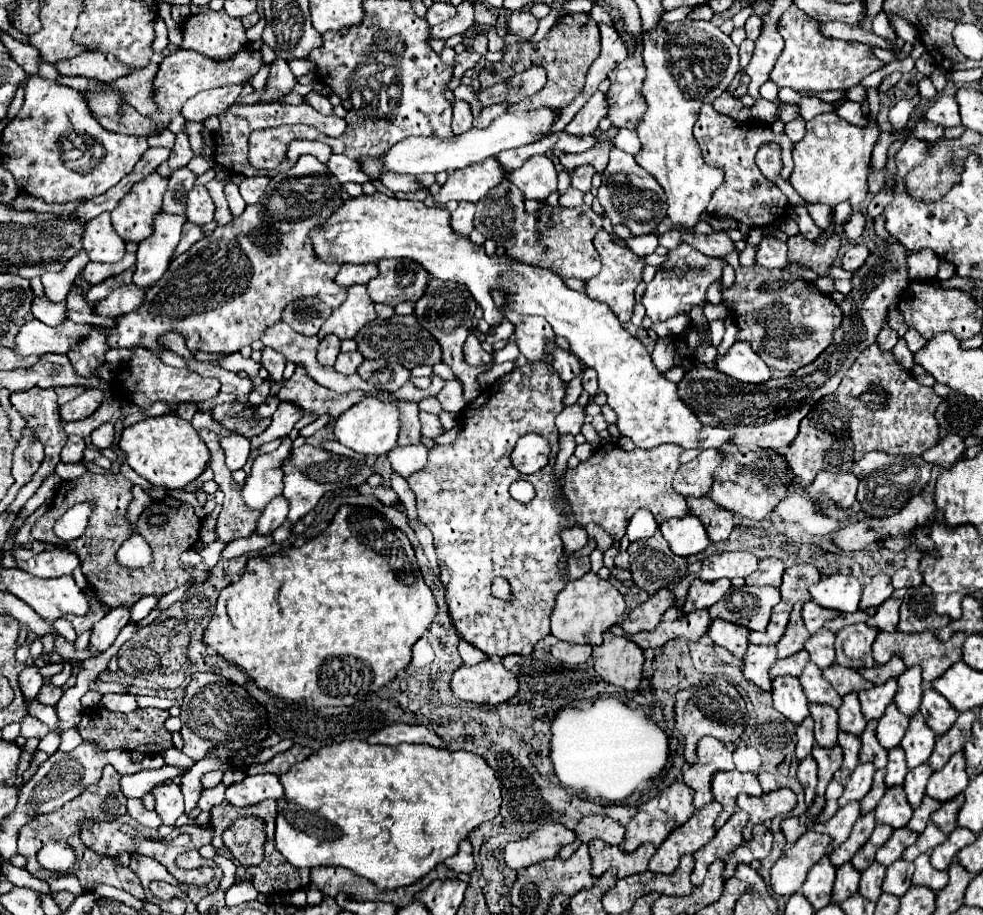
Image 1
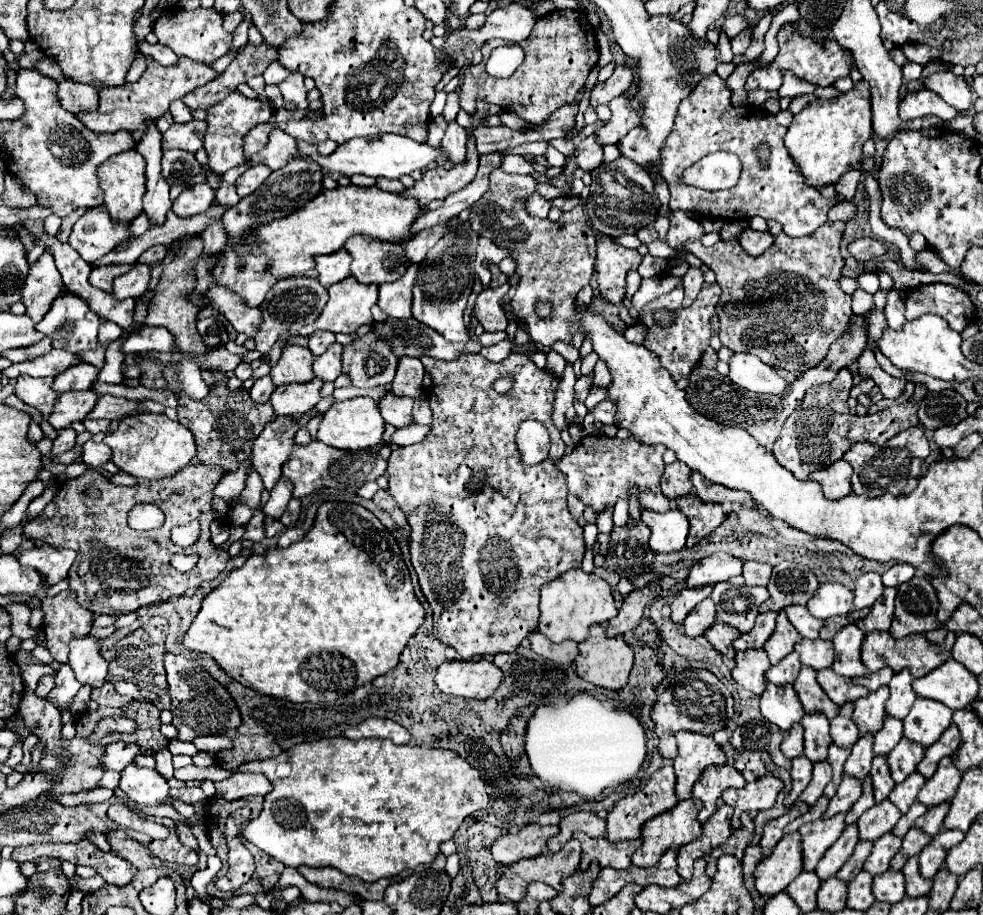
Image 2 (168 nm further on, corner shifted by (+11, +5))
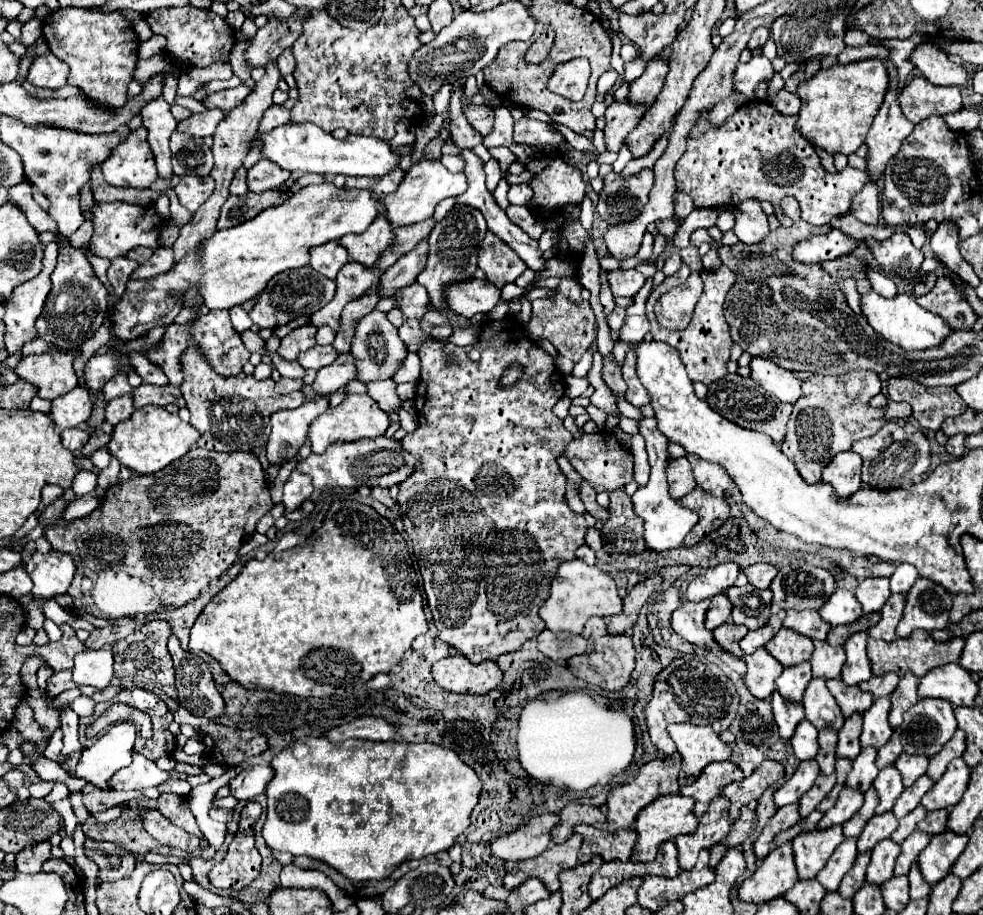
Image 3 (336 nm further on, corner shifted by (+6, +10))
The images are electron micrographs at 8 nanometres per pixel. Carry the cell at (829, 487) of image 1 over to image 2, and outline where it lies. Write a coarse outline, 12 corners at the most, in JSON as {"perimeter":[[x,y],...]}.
{"perimeter":[[839,460],[811,472],[825,498],[839,500],[851,492],[851,464]]}

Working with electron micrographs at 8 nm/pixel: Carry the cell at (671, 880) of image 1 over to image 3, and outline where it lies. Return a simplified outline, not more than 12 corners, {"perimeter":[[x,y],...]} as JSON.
{"perimeter":[[662,843],[656,859],[646,865],[648,875],[676,877],[678,849]]}

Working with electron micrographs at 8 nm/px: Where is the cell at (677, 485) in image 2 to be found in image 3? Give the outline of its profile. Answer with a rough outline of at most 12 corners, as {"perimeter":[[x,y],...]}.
{"perimeter":[[686,457],[666,467],[670,495],[676,501],[696,487]]}

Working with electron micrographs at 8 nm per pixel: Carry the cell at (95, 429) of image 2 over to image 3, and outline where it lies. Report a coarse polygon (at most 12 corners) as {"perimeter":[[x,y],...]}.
{"perimeter":[[132,395],[114,397],[106,421],[118,425],[134,413]]}

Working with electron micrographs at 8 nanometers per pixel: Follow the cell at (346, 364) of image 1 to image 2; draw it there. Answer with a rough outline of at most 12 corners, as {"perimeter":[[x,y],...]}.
{"perimeter":[[331,344],[313,362],[315,376],[333,382],[341,374],[343,346]]}

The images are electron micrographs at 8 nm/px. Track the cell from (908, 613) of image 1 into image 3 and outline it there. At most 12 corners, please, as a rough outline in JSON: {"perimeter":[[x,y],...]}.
{"perimeter":[[920,577],[896,633],[950,625],[950,593]]}

